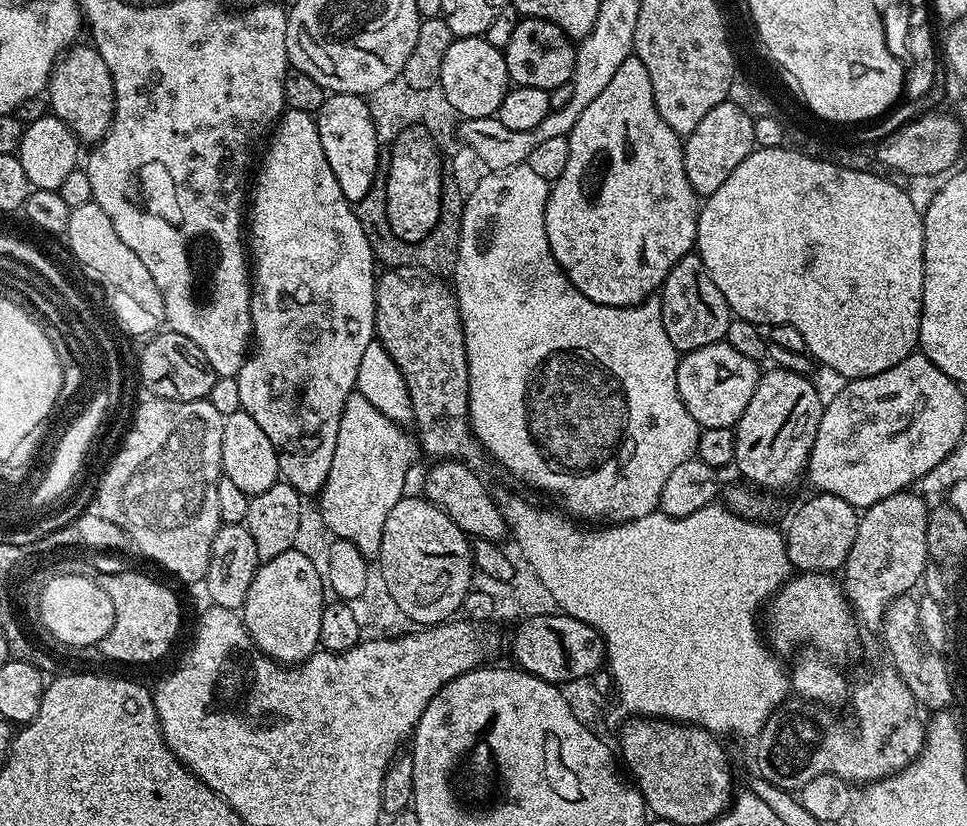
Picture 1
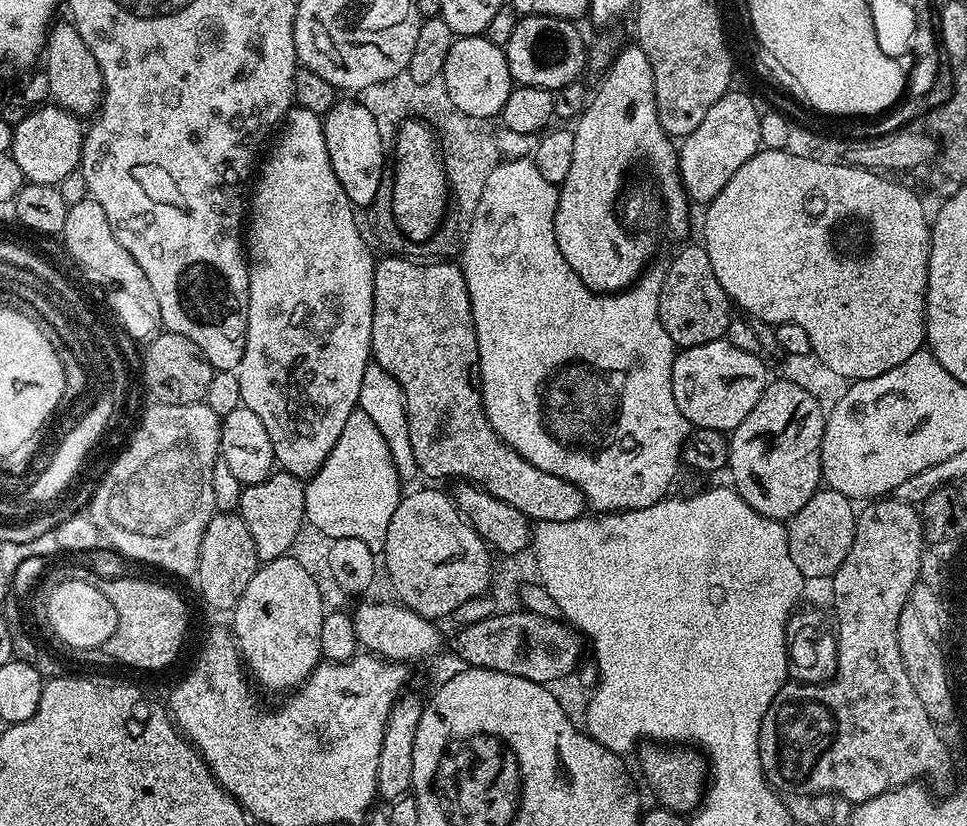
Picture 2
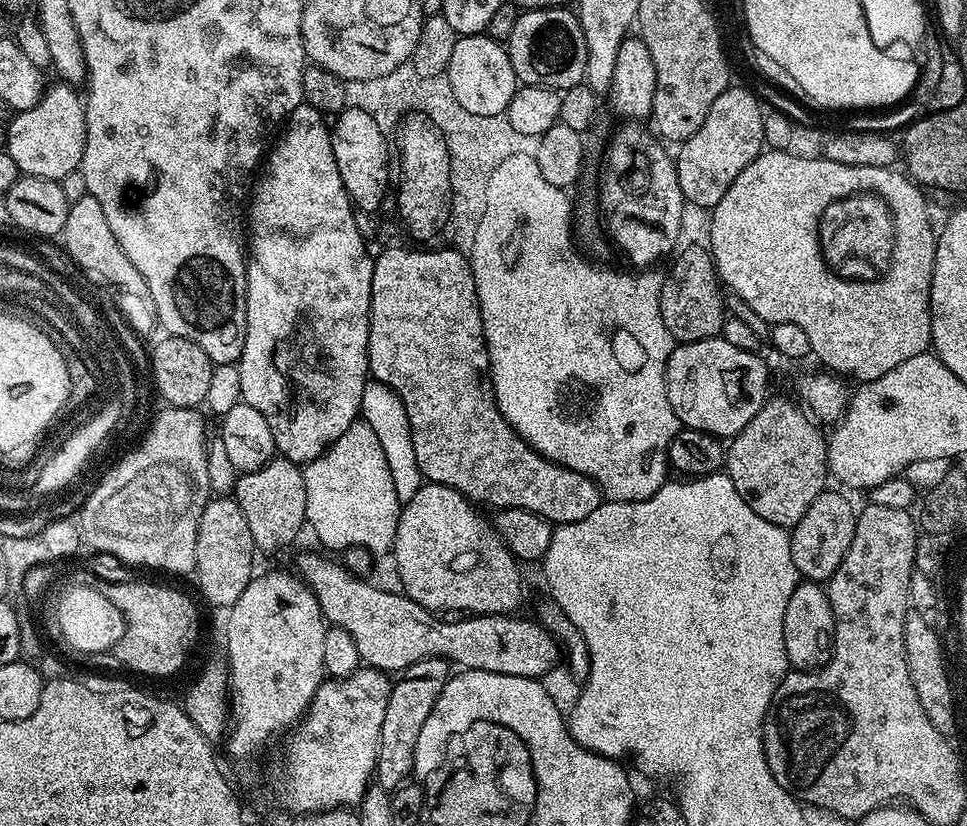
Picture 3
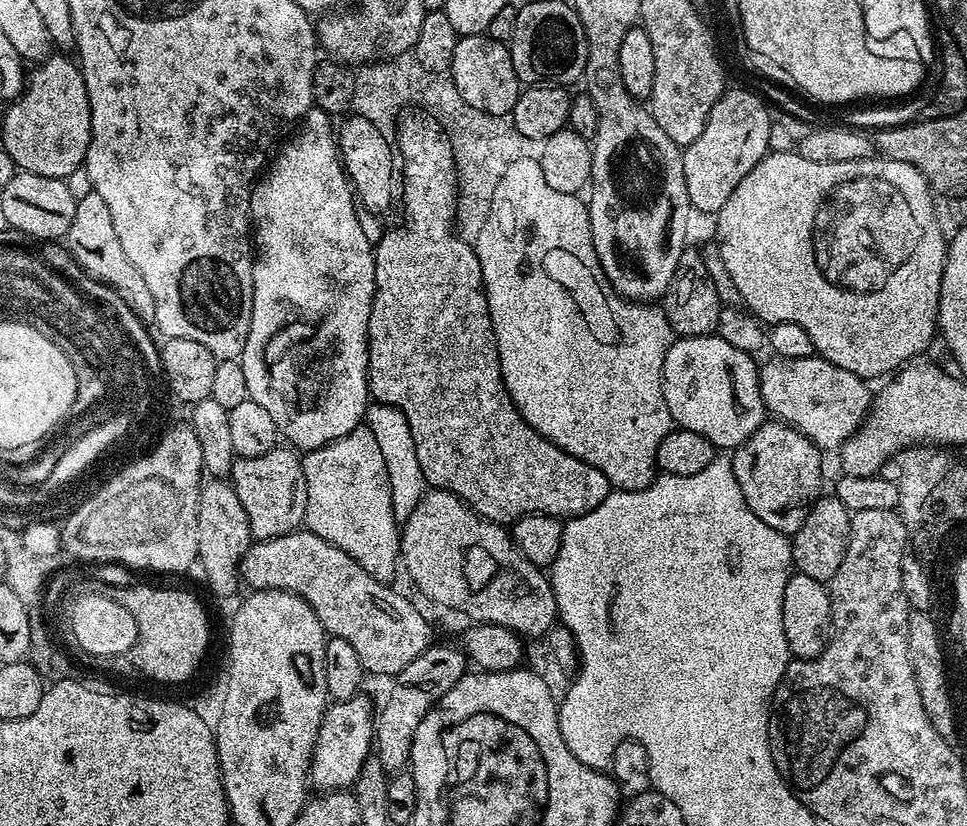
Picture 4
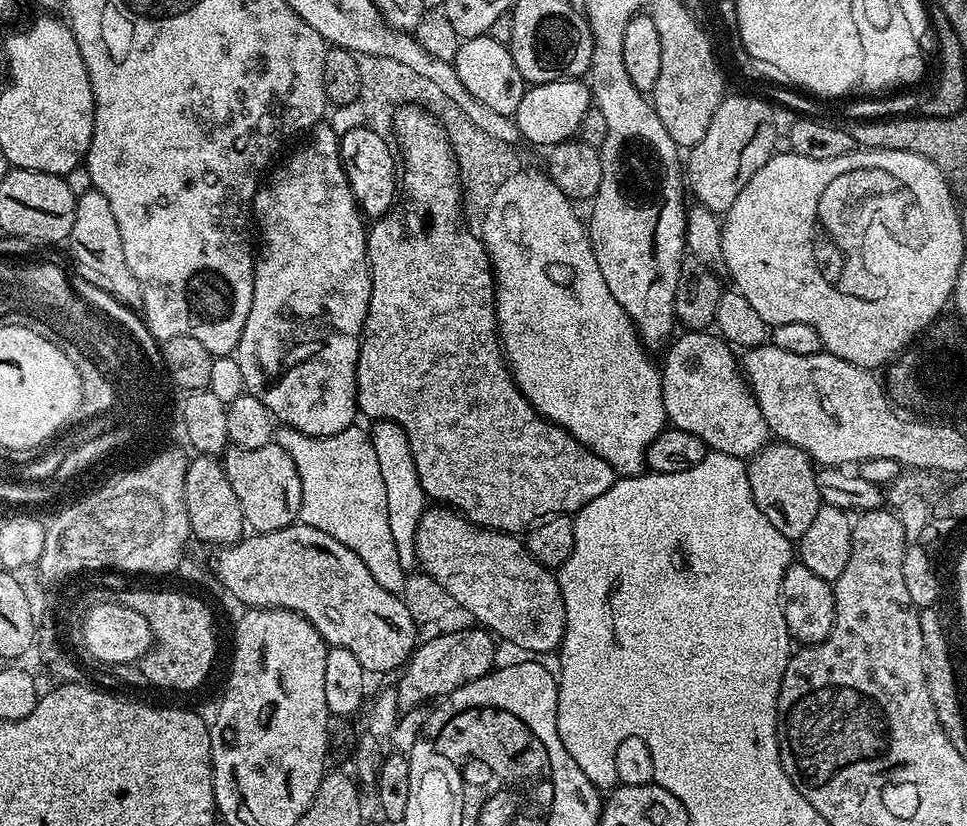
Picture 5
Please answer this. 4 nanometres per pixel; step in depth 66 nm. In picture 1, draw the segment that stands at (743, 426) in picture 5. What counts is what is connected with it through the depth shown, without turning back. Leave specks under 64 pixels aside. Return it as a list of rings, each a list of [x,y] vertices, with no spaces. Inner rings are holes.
[[[727,342],[702,346],[680,356],[676,371],[678,394],[701,429],[732,428],[742,418],[742,410],[746,410],[758,386],[762,372],[756,368],[759,368],[757,361],[738,354]]]

